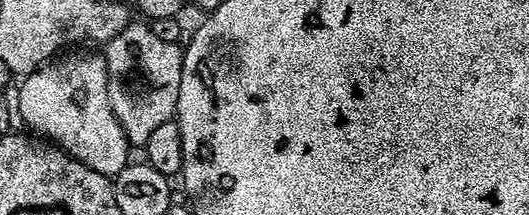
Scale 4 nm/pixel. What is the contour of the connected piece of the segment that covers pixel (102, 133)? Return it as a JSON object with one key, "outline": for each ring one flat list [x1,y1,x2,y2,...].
{"outline":[[92,52,63,56,19,81,20,116,33,128,29,128,33,133,64,149,90,170,98,170,98,174,113,178,130,163,130,145,110,106,108,67,104,57]]}

